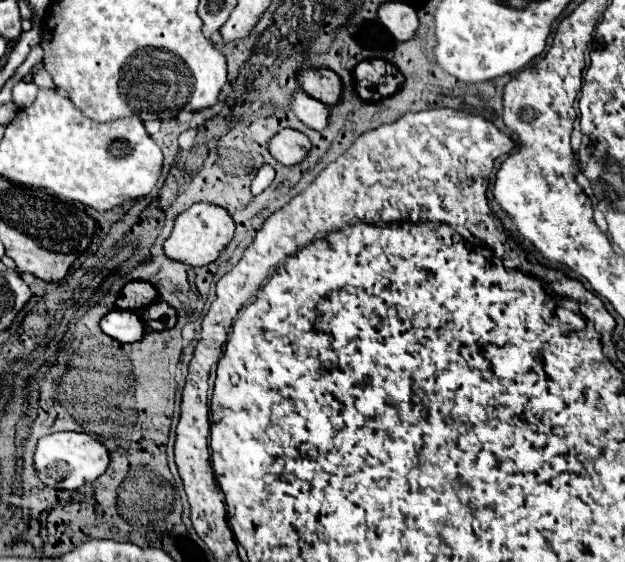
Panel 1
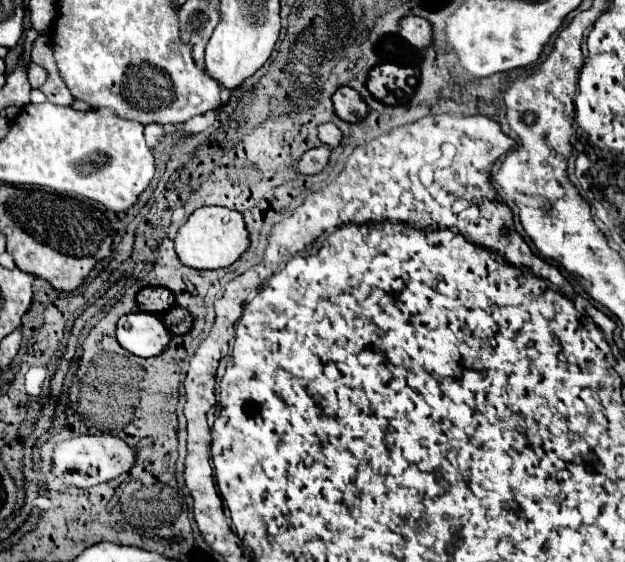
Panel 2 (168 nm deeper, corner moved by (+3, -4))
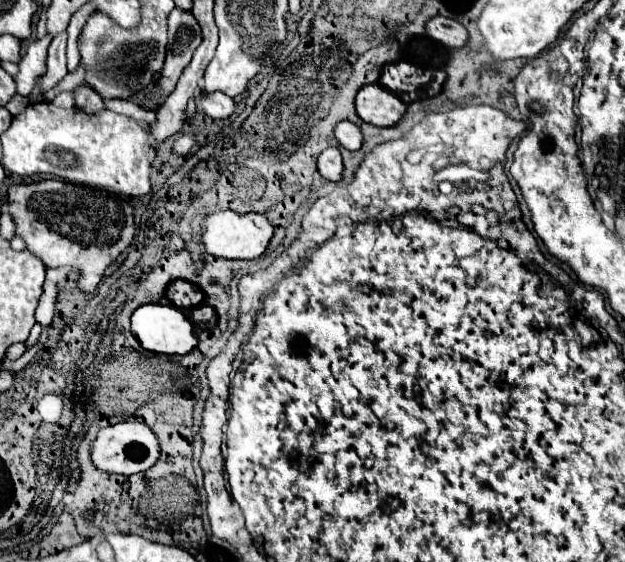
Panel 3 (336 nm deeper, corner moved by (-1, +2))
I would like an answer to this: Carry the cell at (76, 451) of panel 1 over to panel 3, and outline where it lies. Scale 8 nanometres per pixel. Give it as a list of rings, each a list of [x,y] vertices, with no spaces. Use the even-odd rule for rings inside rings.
[[[119,422],[103,428],[97,434],[97,440],[93,442],[93,450],[91,450],[93,464],[99,470],[111,472],[111,474],[123,474],[123,476],[149,470],[157,462],[159,454],[161,454],[161,448],[155,432],[143,422]]]

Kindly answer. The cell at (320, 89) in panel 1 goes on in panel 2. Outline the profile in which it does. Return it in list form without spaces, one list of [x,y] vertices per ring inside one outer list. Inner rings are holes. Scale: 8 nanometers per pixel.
[[[341,86],[335,90],[333,108],[335,108],[335,114],[347,122],[359,122],[367,114],[367,104],[361,100],[359,92],[347,86]]]

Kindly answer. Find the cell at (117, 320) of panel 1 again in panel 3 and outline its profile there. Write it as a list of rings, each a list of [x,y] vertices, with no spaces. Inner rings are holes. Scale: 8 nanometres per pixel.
[[[143,304],[139,306],[131,316],[131,332],[141,342],[141,346],[155,354],[167,354],[167,356],[183,356],[197,348],[199,336],[195,334],[193,322],[187,318],[183,310],[179,310],[173,304]]]

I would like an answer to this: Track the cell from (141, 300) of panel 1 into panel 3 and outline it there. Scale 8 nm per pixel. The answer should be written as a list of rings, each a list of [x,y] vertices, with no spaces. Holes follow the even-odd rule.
[[[175,280],[175,282],[169,284],[169,288],[167,288],[167,298],[169,298],[169,302],[173,302],[177,308],[189,310],[189,308],[195,308],[195,306],[203,304],[205,294],[203,294],[203,290],[201,290],[199,286],[195,286],[193,282]]]

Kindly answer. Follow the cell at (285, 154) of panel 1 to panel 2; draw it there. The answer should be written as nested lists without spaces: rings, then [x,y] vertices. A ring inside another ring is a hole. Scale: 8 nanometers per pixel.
[[[327,146],[311,148],[305,154],[301,154],[301,158],[295,162],[293,168],[301,174],[317,174],[327,166],[327,158],[329,158],[329,148]]]

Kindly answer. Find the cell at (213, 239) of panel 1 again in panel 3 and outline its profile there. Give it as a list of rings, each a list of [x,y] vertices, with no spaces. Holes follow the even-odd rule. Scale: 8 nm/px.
[[[233,210],[215,212],[215,214],[207,216],[205,224],[207,226],[205,226],[201,240],[203,240],[209,254],[221,256],[221,258],[243,258],[243,260],[259,258],[267,250],[267,244],[275,232],[273,224],[263,214],[257,214],[257,212],[249,212],[245,216],[237,214]]]

